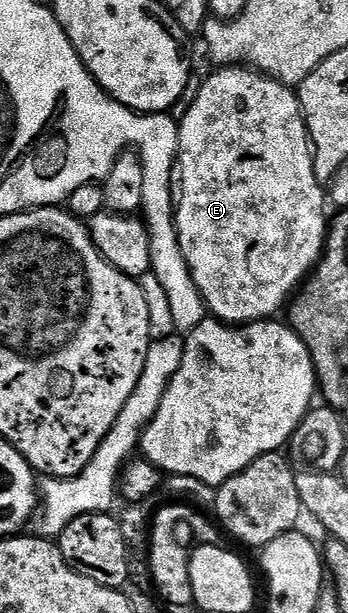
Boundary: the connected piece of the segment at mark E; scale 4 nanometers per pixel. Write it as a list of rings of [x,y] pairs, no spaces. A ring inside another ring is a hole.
[[[220,66],[215,70],[217,72],[197,90],[192,105],[184,112],[184,117],[179,117],[178,120],[180,151],[178,153],[178,199],[175,201],[176,233],[190,274],[204,299],[205,309],[217,320],[223,320],[224,323],[233,326],[243,326],[257,324],[260,320],[273,319],[277,315],[275,312],[280,312],[283,308],[285,311],[294,293],[307,281],[310,273],[320,263],[330,220],[328,216],[324,217],[326,188],[314,170],[312,139],[308,136],[308,127],[304,121],[299,95],[281,80],[273,80],[271,76],[266,76],[247,66]]]

